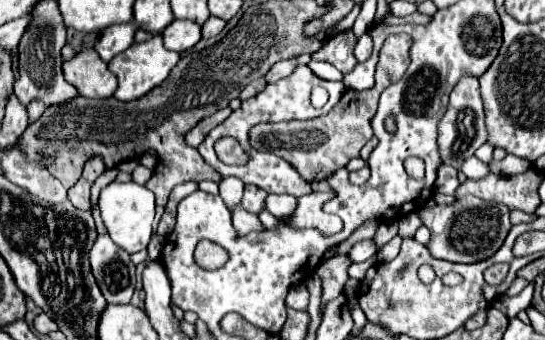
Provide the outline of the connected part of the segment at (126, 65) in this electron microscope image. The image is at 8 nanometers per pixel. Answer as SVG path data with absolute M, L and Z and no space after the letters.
M154 35L146 43L134 43L134 45L130 45L126 51L122 51L122 55L116 55L108 63L108 69L118 77L118 89L116 89L114 97L120 99L120 101L140 99L142 95L146 95L148 91L152 91L154 87L158 87L168 77L168 73L178 63L178 59L180 59L180 55L176 51L170 51L170 49L166 49L162 45L162 37L160 35Z

